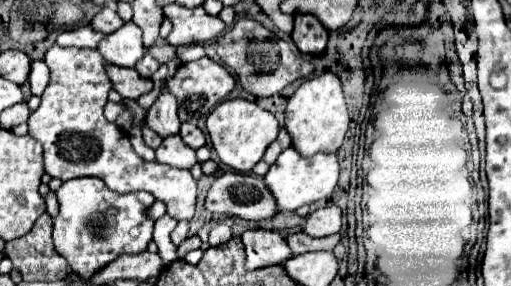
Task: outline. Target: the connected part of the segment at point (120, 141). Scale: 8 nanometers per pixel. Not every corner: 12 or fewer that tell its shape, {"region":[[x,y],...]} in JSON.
{"region":[[53,44],[29,118],[45,172],[145,190],[191,220],[191,172],[145,162],[105,120],[101,54]]}

